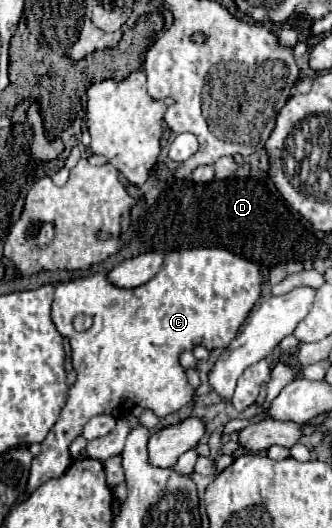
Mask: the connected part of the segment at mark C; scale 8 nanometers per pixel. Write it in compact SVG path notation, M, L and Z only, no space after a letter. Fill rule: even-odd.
M210 247L170 251L156 277L132 289L112 285L104 273L58 283L52 319L58 331L70 339L78 379L68 391L60 419L42 441L40 455L32 459L26 491L32 493L44 481L64 475L72 465L70 443L92 417L100 413L126 417L136 405L166 417L184 407L194 397L194 389L180 365L180 351L194 345L204 345L208 351L226 347L258 301L260 283L254 263L226 249ZM78 313L92 317L94 323L88 331L74 331L72 319Z

